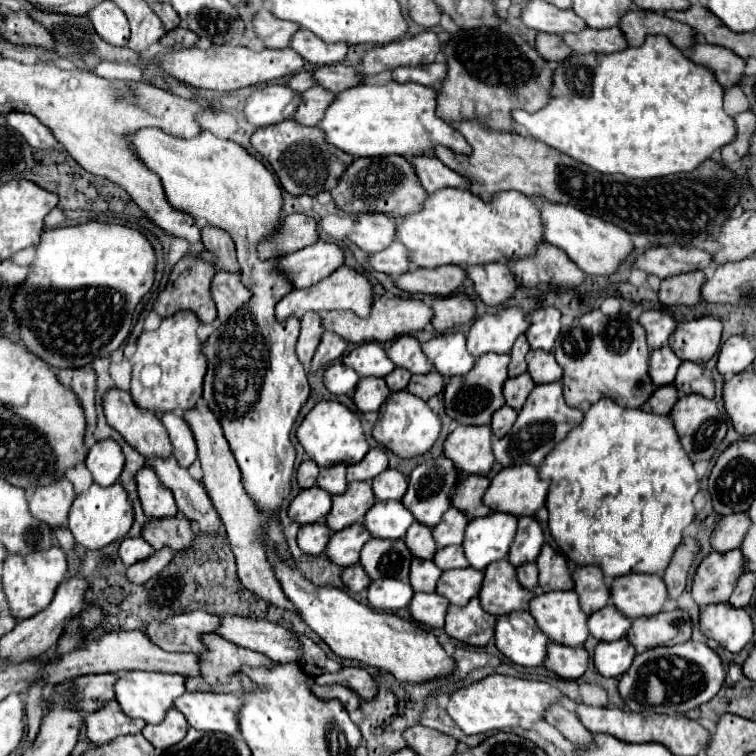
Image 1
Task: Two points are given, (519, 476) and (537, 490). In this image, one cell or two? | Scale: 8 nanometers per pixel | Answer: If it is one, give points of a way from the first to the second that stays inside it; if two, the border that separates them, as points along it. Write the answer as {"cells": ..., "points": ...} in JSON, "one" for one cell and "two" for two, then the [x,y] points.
{"cells":"one","points":[[525,487]]}

